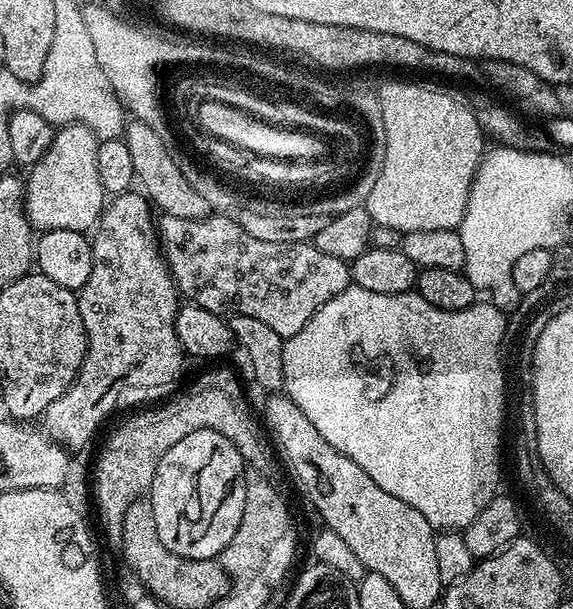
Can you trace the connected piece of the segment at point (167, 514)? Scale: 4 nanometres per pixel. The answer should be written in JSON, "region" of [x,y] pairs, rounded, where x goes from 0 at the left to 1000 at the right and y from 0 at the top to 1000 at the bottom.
{"region":[[[361,701],[328,711],[325,721],[311,721],[311,727],[304,727],[304,734],[297,734],[297,741],[290,741],[276,760],[262,821],[269,839],[269,865],[276,865],[276,885],[283,885],[283,892],[304,905],[304,911],[340,921],[382,916],[394,892],[408,885],[415,859],[422,859],[422,839],[429,826],[429,762],[415,744],[415,734],[401,727],[394,714]]]}

